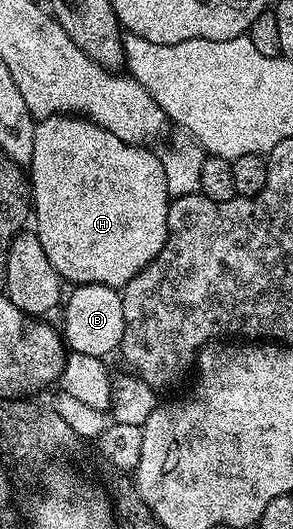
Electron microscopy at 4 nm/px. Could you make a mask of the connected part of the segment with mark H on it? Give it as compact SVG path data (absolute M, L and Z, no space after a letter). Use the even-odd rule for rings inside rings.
M54 113L52 117L40 118L34 124L33 150L27 166L27 180L31 186L31 217L34 222L37 220L35 232L39 243L43 245L43 252L47 255L51 267L55 267L55 271L61 277L62 282L73 287L87 283L103 283L107 287L120 290L162 250L167 235L166 211L169 210L171 194L165 178L164 160L160 156L156 157L152 153L153 151L149 147L123 143L123 139L119 139L119 135L111 135L111 131L99 127L93 121L88 121L86 117Z

